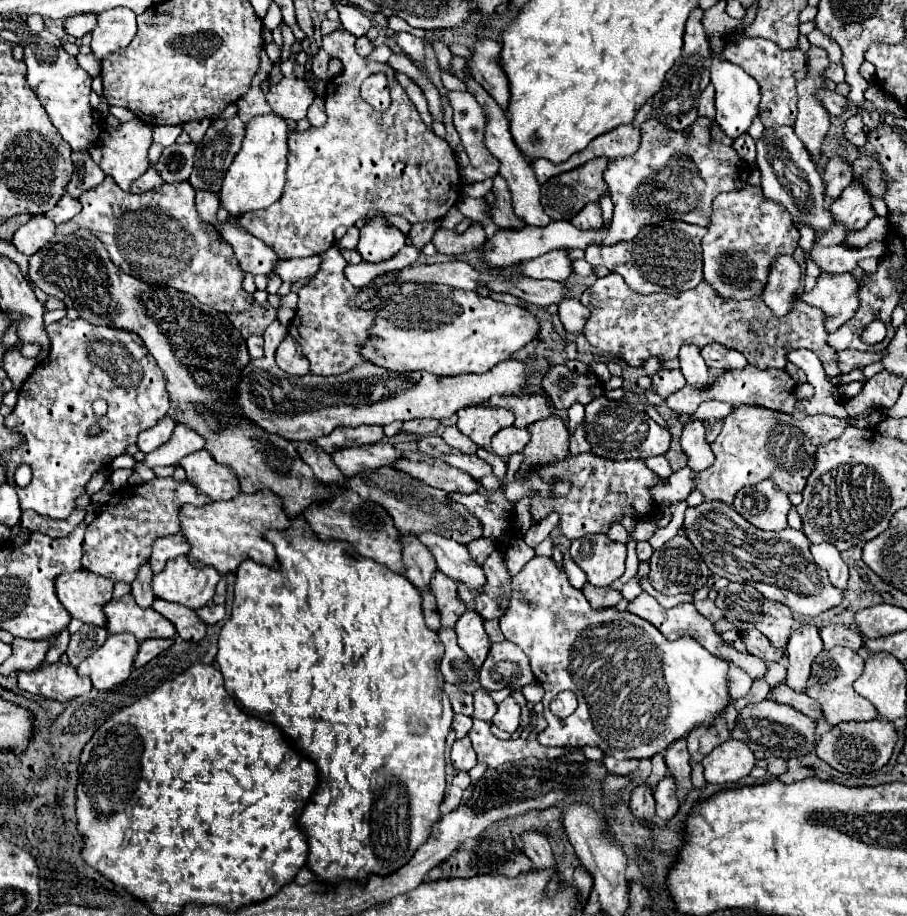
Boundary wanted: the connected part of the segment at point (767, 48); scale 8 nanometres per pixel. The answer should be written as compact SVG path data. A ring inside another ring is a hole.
M737 35L727 37L723 59L739 65L745 73L757 79L761 87L761 100L758 117L767 129L777 129L783 125L795 125L797 117L797 93L793 73L805 65L805 57L799 49L781 51L773 41L767 39L743 39Z

